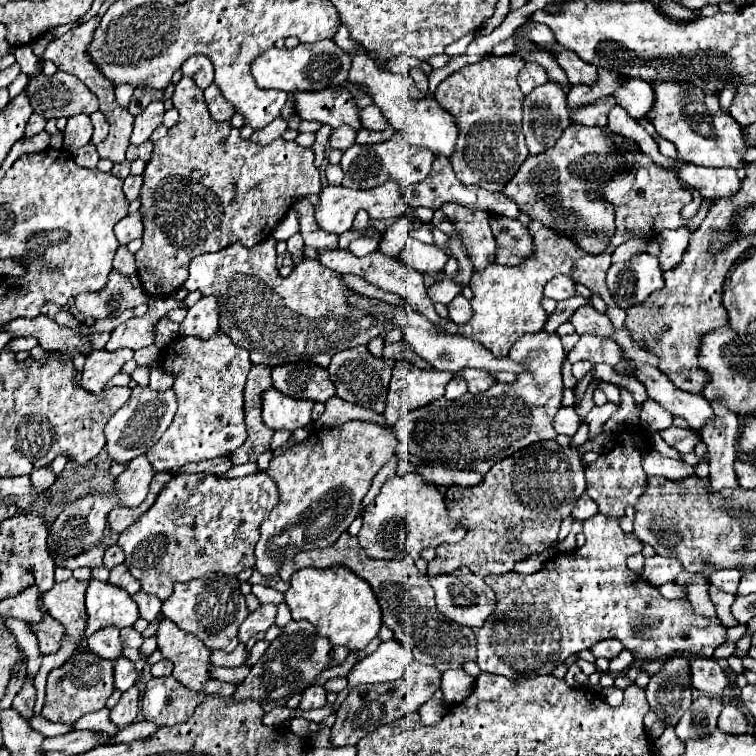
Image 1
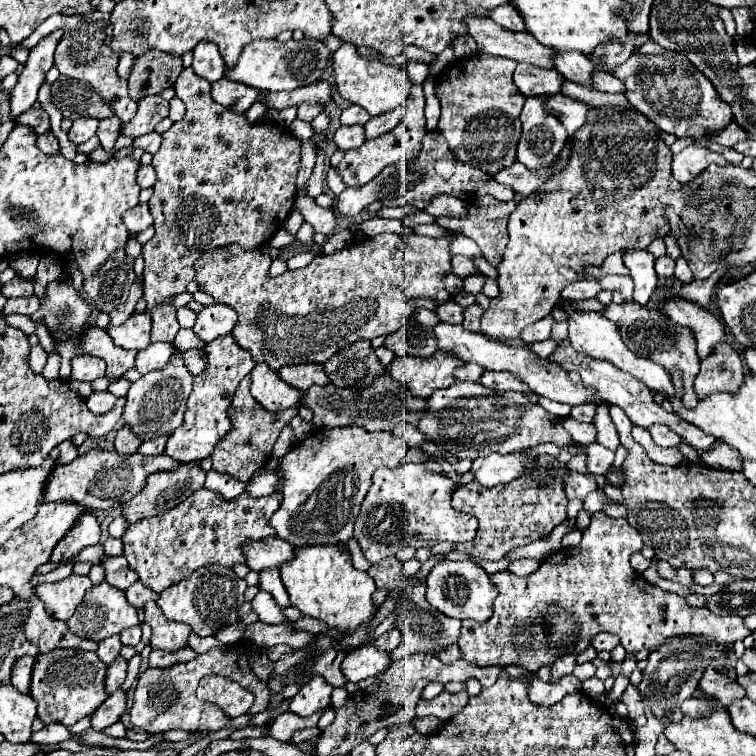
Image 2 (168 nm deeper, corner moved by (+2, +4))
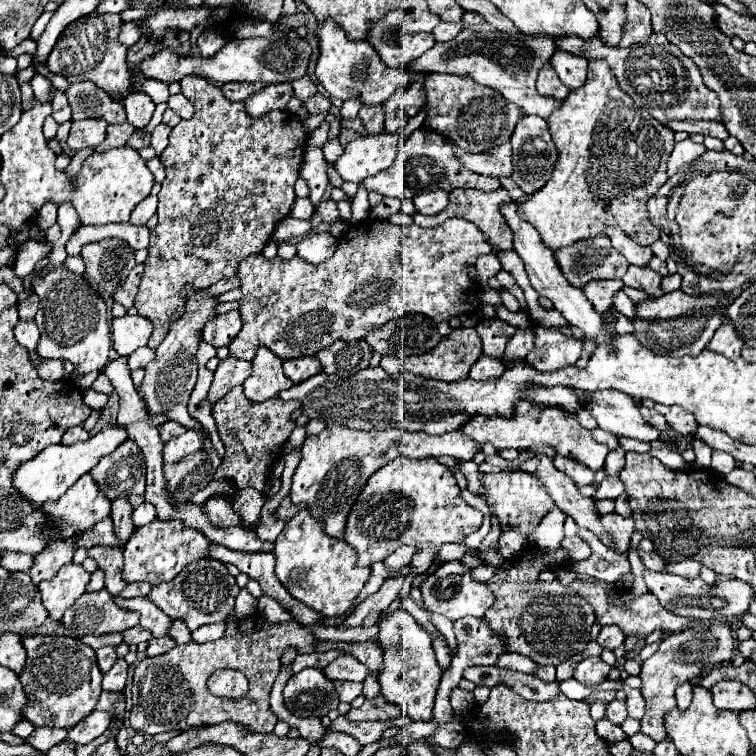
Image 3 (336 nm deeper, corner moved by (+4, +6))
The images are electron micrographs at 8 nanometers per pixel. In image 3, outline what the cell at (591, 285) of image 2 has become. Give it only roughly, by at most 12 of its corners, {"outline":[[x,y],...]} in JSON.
{"outline":[[622,279],[592,281],[584,295],[596,311],[612,309],[616,291],[624,287]]}

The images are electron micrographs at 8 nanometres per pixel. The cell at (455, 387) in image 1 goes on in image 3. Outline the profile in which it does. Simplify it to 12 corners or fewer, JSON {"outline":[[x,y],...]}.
{"outline":[[482,355],[470,369],[470,377],[484,381],[504,373],[500,359]]}

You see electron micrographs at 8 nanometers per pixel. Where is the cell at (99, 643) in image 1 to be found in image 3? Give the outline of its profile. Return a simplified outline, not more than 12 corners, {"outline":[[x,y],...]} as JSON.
{"outline":[[100,647],[96,651],[100,671],[112,669],[116,661],[114,647]]}

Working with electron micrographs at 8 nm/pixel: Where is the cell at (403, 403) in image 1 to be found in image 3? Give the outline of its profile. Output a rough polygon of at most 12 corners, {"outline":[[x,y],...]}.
{"outline":[[474,327],[454,329],[432,351],[410,355],[410,373],[460,381],[482,355]]}

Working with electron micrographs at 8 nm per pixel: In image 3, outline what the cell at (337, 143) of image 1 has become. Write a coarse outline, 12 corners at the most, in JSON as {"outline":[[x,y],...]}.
{"outline":[[362,105],[358,117],[376,135],[384,127],[382,105]]}

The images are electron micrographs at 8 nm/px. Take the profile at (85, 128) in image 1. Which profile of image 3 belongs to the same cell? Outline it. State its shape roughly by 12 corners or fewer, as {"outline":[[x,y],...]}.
{"outline":[[102,119],[72,121],[68,145],[96,149],[106,137]]}

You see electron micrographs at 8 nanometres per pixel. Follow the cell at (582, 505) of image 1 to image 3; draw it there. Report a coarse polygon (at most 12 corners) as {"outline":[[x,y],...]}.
{"outline":[[554,455],[558,471],[576,485],[590,485],[594,473],[580,461]]}

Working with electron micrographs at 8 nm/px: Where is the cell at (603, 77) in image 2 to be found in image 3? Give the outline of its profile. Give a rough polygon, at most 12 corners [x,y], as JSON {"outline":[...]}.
{"outline":[[556,51],[550,59],[560,81],[578,89],[586,81],[588,59]]}

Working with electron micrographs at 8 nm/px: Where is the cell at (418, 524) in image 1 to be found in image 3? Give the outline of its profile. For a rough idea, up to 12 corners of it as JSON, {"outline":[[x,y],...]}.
{"outline":[[396,457],[346,519],[358,565],[460,543],[482,513],[436,459]]}

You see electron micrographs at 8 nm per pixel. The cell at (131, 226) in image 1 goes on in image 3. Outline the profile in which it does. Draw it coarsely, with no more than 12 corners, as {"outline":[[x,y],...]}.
{"outline":[[148,195],[132,211],[132,225],[146,225],[156,213],[156,197]]}

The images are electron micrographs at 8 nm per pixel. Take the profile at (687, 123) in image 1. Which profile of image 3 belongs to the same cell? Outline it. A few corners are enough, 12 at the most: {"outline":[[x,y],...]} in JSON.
{"outline":[[664,35],[612,49],[560,37],[560,51],[608,61],[660,123],[722,121],[700,69]]}

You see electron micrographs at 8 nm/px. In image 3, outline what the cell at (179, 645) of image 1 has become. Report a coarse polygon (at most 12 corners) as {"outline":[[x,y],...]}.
{"outline":[[148,597],[122,599],[114,603],[140,613],[140,625],[154,637],[168,635],[170,617]]}

